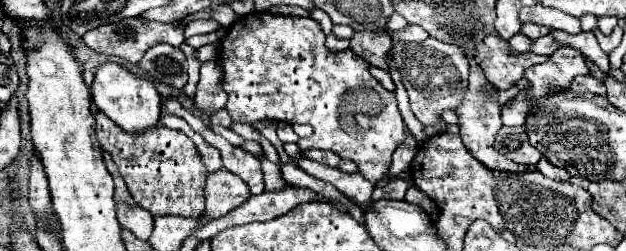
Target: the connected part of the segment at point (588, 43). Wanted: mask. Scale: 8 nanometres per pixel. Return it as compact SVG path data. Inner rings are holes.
M552 30L550 36L554 36L556 40L556 46L558 48L564 48L564 46L570 46L570 48L576 48L580 50L588 60L592 60L602 72L608 72L610 66L608 66L608 56L600 50L598 42L596 42L596 36L592 32L580 32L576 36L572 34L566 34L562 30Z

